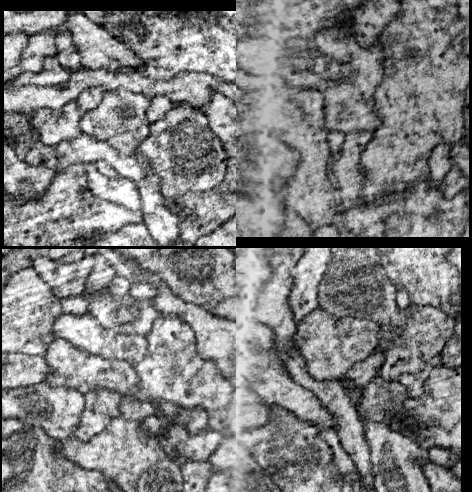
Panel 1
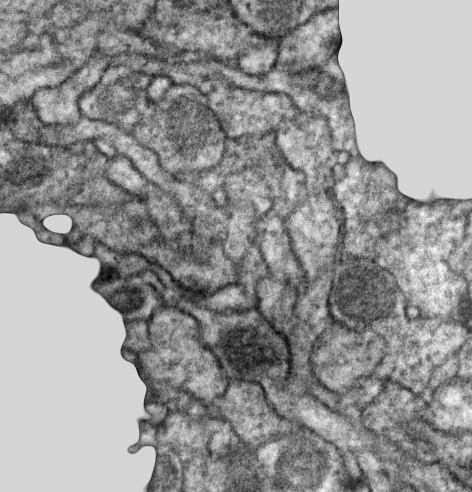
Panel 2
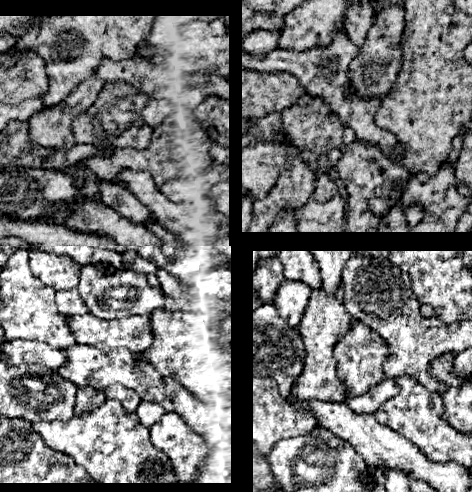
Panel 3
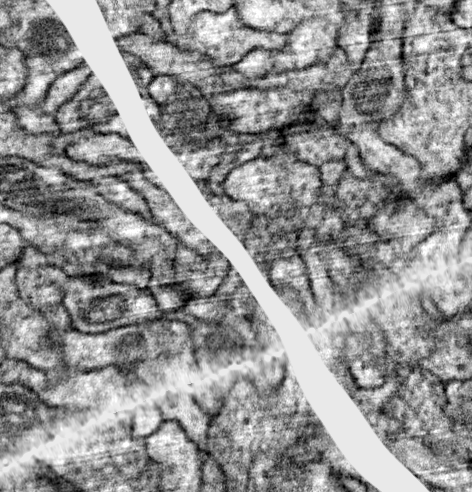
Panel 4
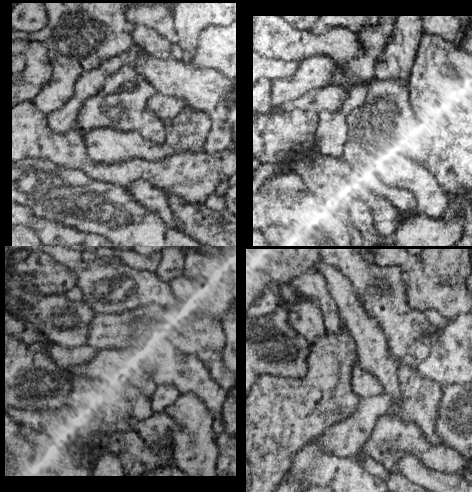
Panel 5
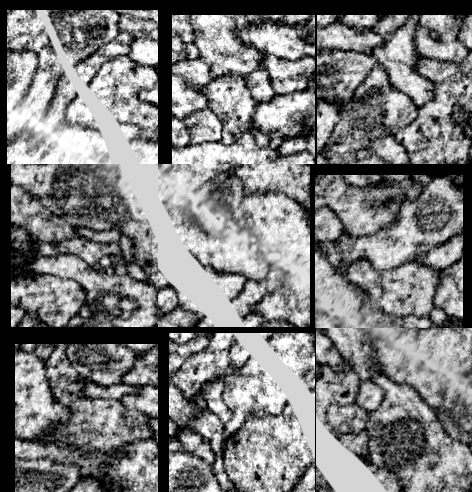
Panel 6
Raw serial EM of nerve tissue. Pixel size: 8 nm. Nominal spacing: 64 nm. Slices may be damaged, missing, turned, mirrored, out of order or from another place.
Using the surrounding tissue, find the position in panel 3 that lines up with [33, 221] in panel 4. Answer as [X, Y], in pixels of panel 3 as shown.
[43, 234]

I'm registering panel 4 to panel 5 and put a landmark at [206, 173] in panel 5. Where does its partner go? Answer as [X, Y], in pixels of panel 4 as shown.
[205, 159]

